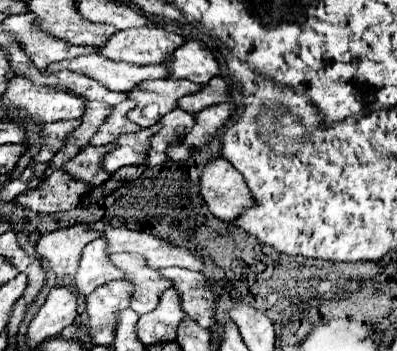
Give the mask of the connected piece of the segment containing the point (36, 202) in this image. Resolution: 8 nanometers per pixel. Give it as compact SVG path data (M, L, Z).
M54 170L52 176L48 176L48 180L42 182L42 186L18 196L16 202L34 212L52 214L52 212L78 208L78 204L82 202L82 196L86 196L90 190L92 186L72 178L68 172Z

